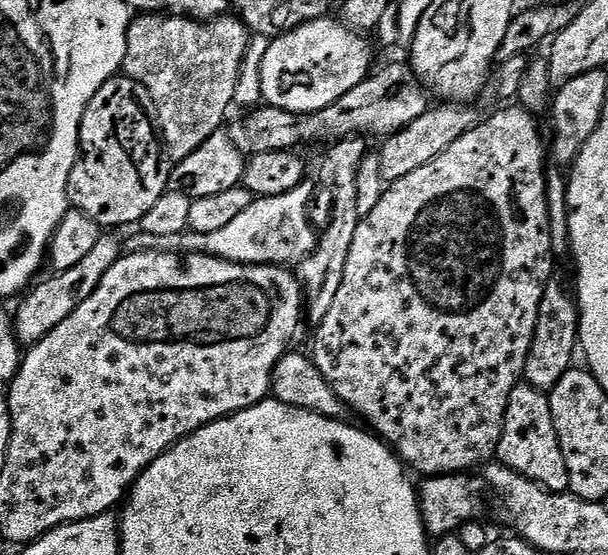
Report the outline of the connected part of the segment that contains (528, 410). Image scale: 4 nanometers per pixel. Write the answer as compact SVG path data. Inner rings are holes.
M526 384L513 388L509 404L505 408L505 420L501 440L495 449L498 465L508 466L513 472L550 490L552 494L569 491L569 468L565 468L565 456L561 456L561 440L557 440L557 428L553 428L553 412L549 412L549 400L544 391Z

